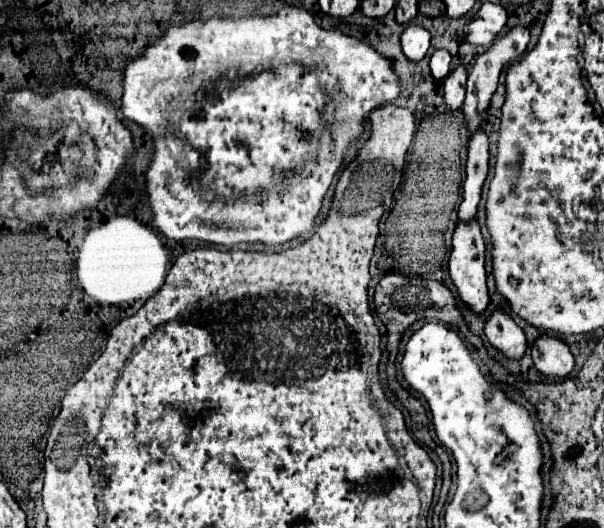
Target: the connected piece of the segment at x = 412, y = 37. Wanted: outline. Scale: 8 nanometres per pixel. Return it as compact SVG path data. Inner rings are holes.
M408 25L400 37L400 43L402 43L402 53L406 55L406 59L412 63L418 63L424 59L430 47L430 33L424 27Z

